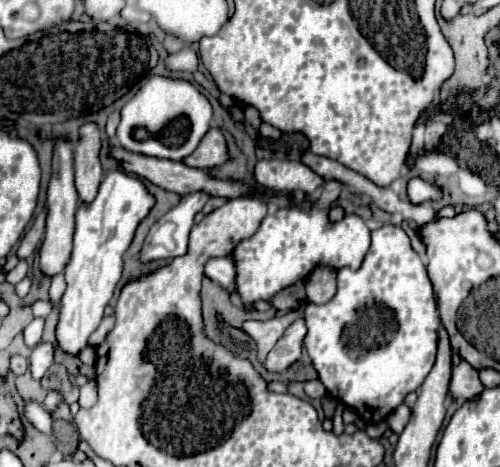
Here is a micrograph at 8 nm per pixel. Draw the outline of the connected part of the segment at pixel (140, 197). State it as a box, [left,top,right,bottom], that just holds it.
[56,170,156,354]

